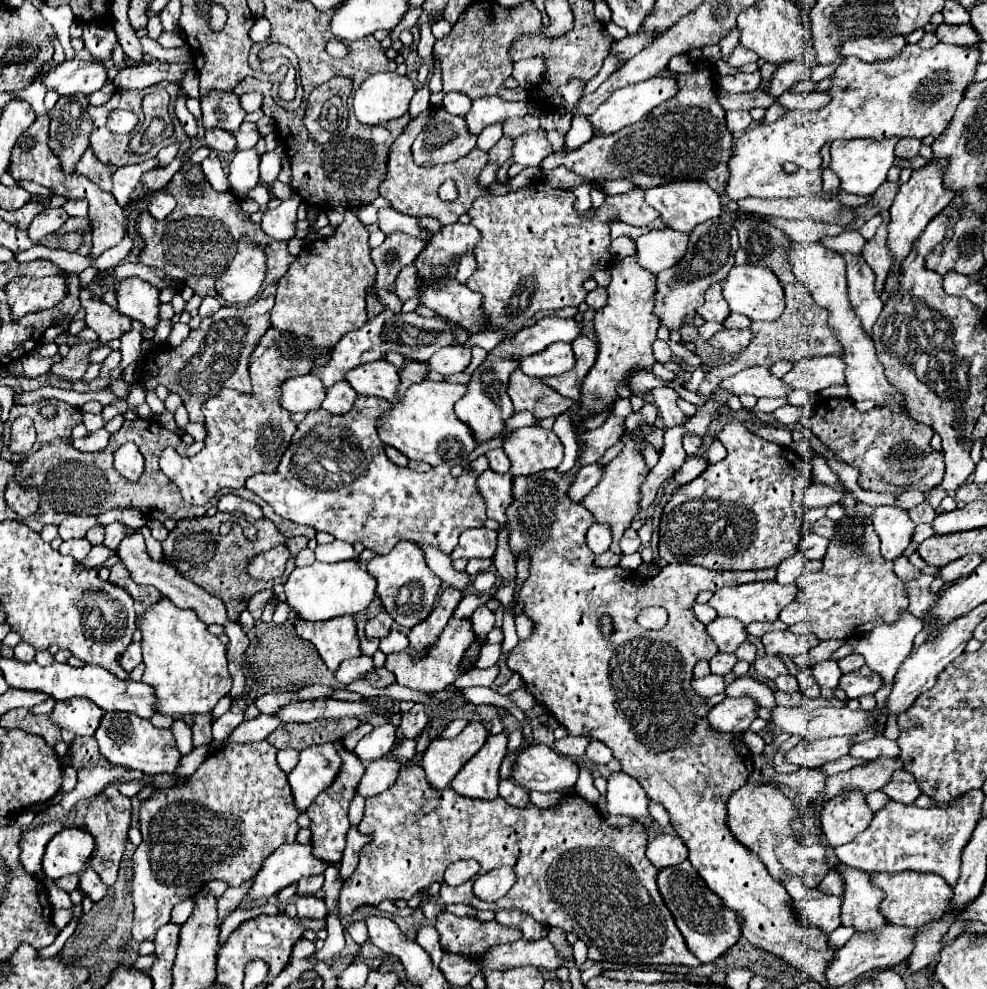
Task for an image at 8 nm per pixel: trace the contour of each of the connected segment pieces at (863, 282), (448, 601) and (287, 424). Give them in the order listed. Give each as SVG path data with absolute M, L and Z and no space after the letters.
M844 253L846 277L848 277L848 297L854 313L862 321L862 329L872 335L872 325L876 323L884 301L874 293L874 271L866 265L862 255Z
M448 587L440 599L438 599L438 605L434 607L434 611L418 625L414 625L408 633L408 639L410 639L410 647L416 651L416 653L424 653L426 647L430 647L438 635L444 631L448 619L452 617L456 605L460 603L460 597L462 593Z
M268 329L260 337L260 341L258 341L258 345L256 345L256 349L252 351L252 357L250 357L250 379L252 379L254 395L242 395L238 391L220 391L218 395L210 397L202 405L202 413L206 417L206 429L208 429L206 447L200 453L196 453L194 457L180 456L175 449L168 447L160 457L160 469L168 475L170 481L174 481L178 485L182 499L186 503L206 505L222 487L238 489L238 487L244 487L246 479L254 473L276 471L280 455L290 445L290 439L296 431L296 423L290 419L290 413L280 405L278 385L282 383L282 379L306 375L312 365L314 365L312 347L308 347L308 343L300 343L300 339L296 339L294 335L288 335L288 333L276 331L276 329Z

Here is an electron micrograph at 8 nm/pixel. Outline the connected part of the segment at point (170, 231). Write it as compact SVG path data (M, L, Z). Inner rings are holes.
M186 159L182 169L166 185L166 191L176 197L178 205L164 221L154 219L146 211L136 217L136 233L138 233L138 241L142 243L138 263L154 267L154 269L162 269L172 281L194 289L194 293L200 297L208 297L208 295L216 297L218 293L214 283L226 271L230 259L234 259L238 241L246 235L246 237L252 237L252 241L256 241L258 245L262 245L266 253L266 279L262 283L261 291L266 285L278 283L280 277L286 273L288 265L294 261L294 257L288 251L288 243L276 241L264 235L258 223L248 221L248 215L244 221L240 199L236 199L232 191L220 193L220 191L214 191L210 183L204 183L202 195L192 195L188 181L182 179L182 173L202 173L202 167L190 165L190 161Z

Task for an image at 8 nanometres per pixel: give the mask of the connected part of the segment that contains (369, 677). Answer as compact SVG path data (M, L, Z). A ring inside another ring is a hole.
M380 667L380 669L372 669L370 673L362 675L362 677L360 677L360 681L368 683L368 685L372 685L372 687L388 687L388 685L396 683L396 679L394 679L392 671L388 671L386 667Z

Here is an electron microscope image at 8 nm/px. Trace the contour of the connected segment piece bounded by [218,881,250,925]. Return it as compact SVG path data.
M250 881L246 885L242 885L242 887L236 887L236 889L228 887L224 891L224 895L218 897L218 925L222 925L222 921L242 903L248 887L250 887Z

